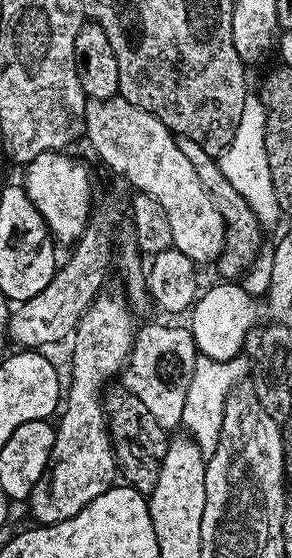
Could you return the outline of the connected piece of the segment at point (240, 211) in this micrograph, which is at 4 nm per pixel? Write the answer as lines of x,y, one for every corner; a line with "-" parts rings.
180,135
176,137
176,141
179,148
186,147
184,157
192,162
192,167
196,170
196,175
200,179
201,184
206,188
206,191
215,199
220,199
222,218
225,219
227,226
226,245
222,248
218,259
215,260
214,269
216,269
221,280
235,282
245,276
251,264
258,258
262,249
260,245
264,229
255,213
252,212
251,206
248,205
247,199
242,197
240,193
237,193
232,185
228,184
227,179
218,167
217,160
214,160
209,152
202,150
196,142
189,140
188,137

